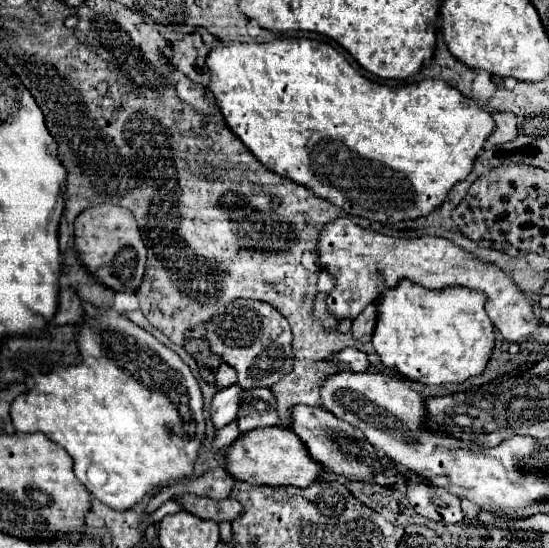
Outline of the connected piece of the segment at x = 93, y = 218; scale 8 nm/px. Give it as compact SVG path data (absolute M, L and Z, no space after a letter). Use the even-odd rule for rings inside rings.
M114 205L88 207L76 217L74 227L76 227L74 231L76 249L86 269L90 269L104 285L108 285L116 293L140 287L146 263L146 245L142 241L132 211Z

